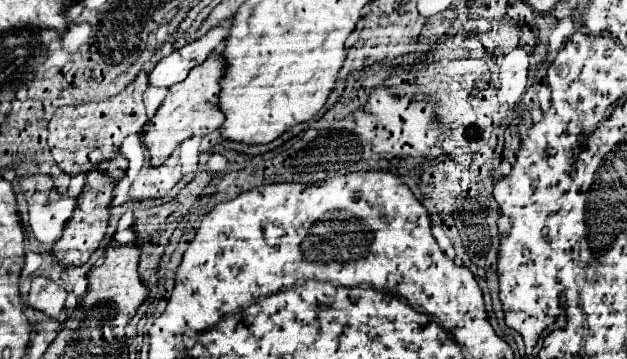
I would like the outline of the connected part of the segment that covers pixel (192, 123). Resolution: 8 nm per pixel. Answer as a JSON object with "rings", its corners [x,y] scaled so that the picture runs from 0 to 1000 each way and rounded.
{"rings":[[[338,148],[329,159],[329,170],[319,187],[309,187],[300,214],[290,231],[281,231],[271,242],[265,276],[246,315],[246,326],[236,337],[233,354],[233,409],[239,421],[242,460],[258,460],[281,404],[287,404],[293,387],[306,376],[332,376],[341,365],[354,359],[357,343],[357,315],[348,298],[348,270],[351,270],[351,226],[357,214],[357,187],[360,170],[351,148]]]}

